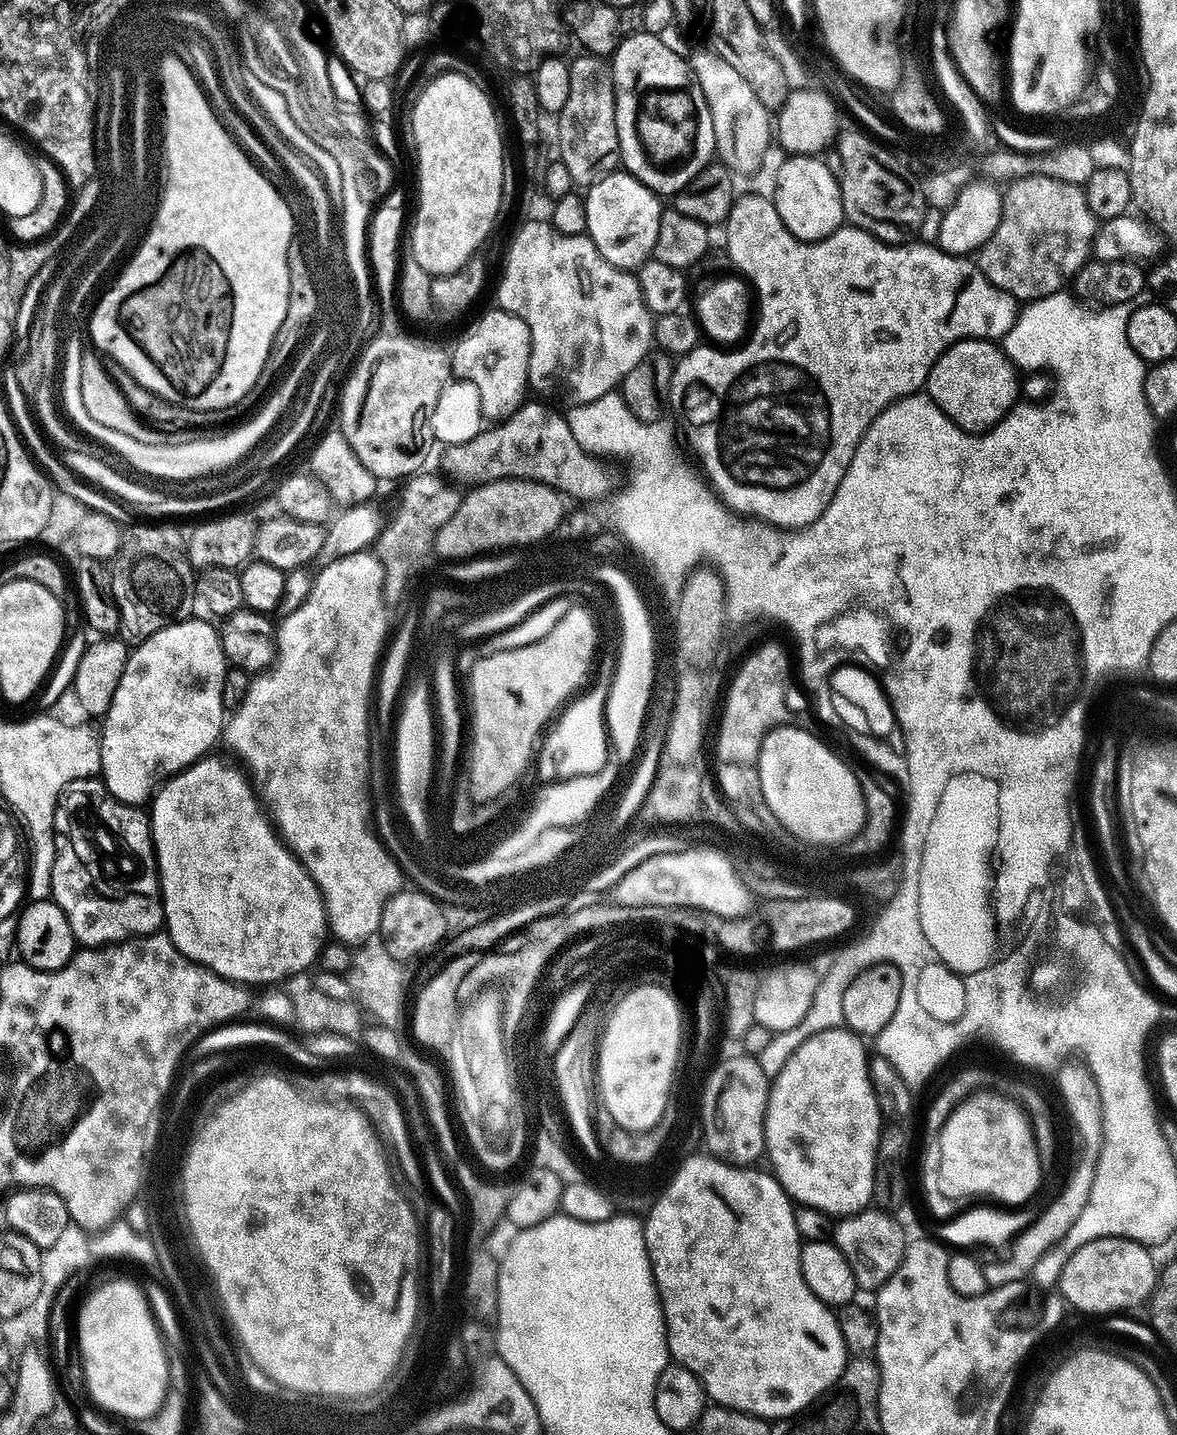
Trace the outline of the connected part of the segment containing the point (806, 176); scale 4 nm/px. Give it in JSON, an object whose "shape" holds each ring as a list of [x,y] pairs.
{"shape":[[[789,155],[776,172],[776,185],[770,191],[772,205],[782,218],[782,226],[801,242],[822,242],[833,236],[845,223],[839,179],[830,174],[827,163],[819,155]]]}

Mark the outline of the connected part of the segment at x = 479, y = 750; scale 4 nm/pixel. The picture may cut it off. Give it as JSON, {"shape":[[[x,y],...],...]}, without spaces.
{"shape":[[[573,606],[546,638],[522,646],[522,650],[490,654],[490,658],[476,660],[471,665],[470,782],[478,798],[500,792],[501,787],[516,777],[519,767],[524,767],[532,736],[544,732],[553,717],[573,699],[575,688],[589,679],[595,652],[596,620],[586,609]]]}

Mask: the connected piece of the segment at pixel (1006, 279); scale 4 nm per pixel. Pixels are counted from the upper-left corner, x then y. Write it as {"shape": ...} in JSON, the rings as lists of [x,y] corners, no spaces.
{"shape":[[[1031,176],[1011,181],[1003,189],[1004,205],[998,230],[982,245],[978,253],[978,267],[994,286],[1010,294],[1018,302],[1041,300],[1061,291],[1064,284],[1075,277],[1077,270],[1090,259],[1092,239],[1096,237],[1098,221],[1084,197],[1083,187],[1070,182],[1058,182],[1056,178]]]}

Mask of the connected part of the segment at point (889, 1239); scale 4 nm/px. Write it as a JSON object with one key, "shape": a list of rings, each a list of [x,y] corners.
{"shape":[[[867,1208],[852,1216],[843,1217],[833,1227],[833,1243],[842,1250],[854,1273],[857,1289],[864,1292],[879,1291],[901,1264],[906,1242],[902,1230],[893,1215],[886,1215],[882,1210]]]}

